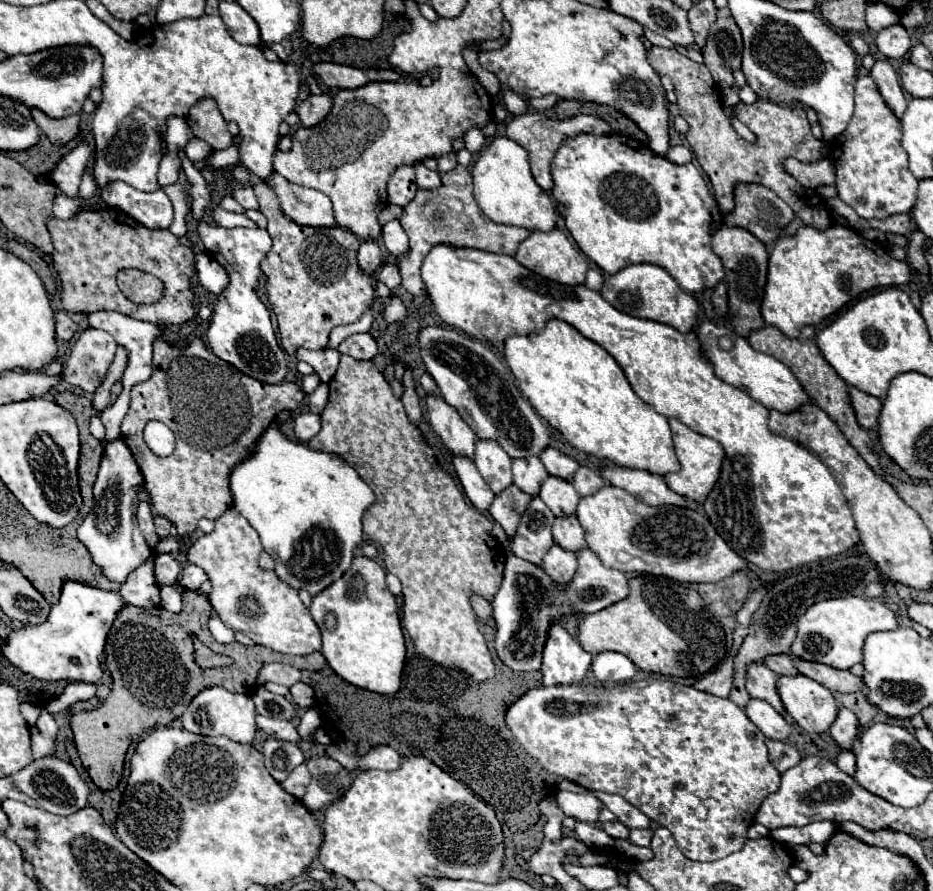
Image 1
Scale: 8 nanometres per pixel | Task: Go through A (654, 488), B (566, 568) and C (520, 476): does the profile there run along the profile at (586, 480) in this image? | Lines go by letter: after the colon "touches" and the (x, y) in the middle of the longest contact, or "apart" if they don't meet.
A: touches (602, 476)
B: apart
C: apart

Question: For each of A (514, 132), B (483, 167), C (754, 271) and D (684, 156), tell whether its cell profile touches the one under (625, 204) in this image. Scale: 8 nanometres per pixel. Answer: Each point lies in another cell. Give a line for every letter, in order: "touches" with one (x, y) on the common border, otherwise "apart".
A: touches (560, 145)
B: touches (553, 203)
C: touches (716, 254)
D: touches (675, 162)

